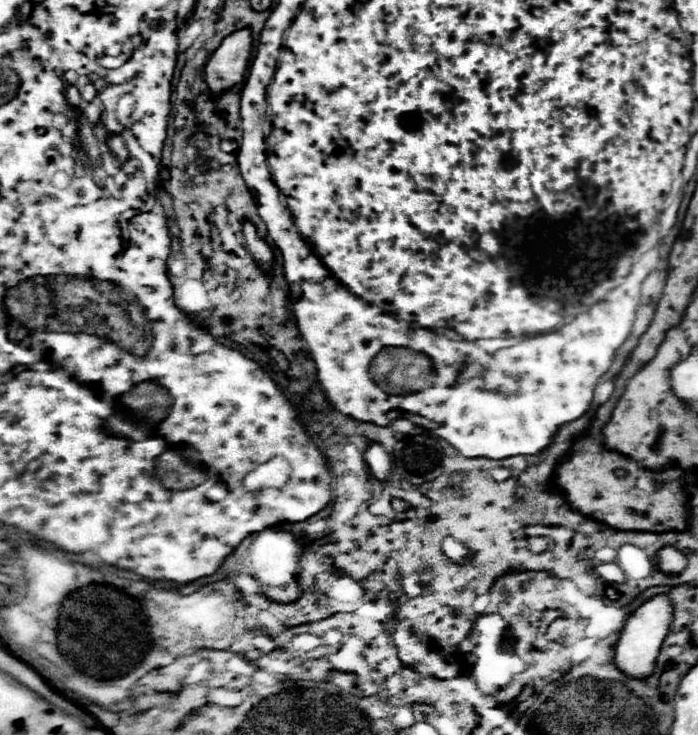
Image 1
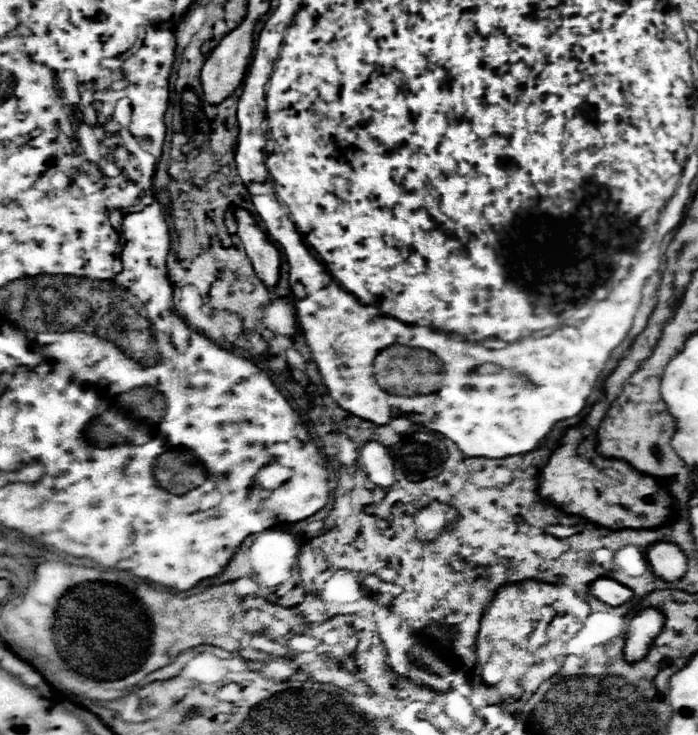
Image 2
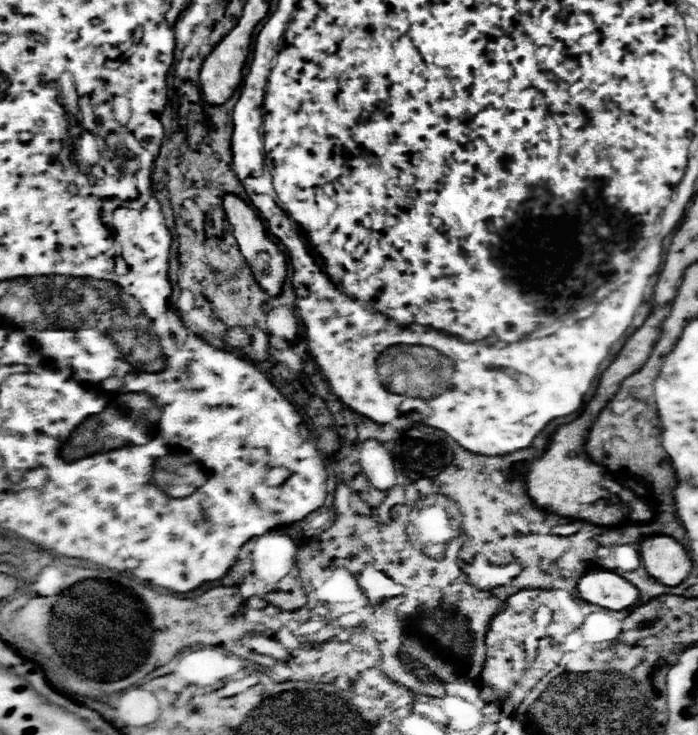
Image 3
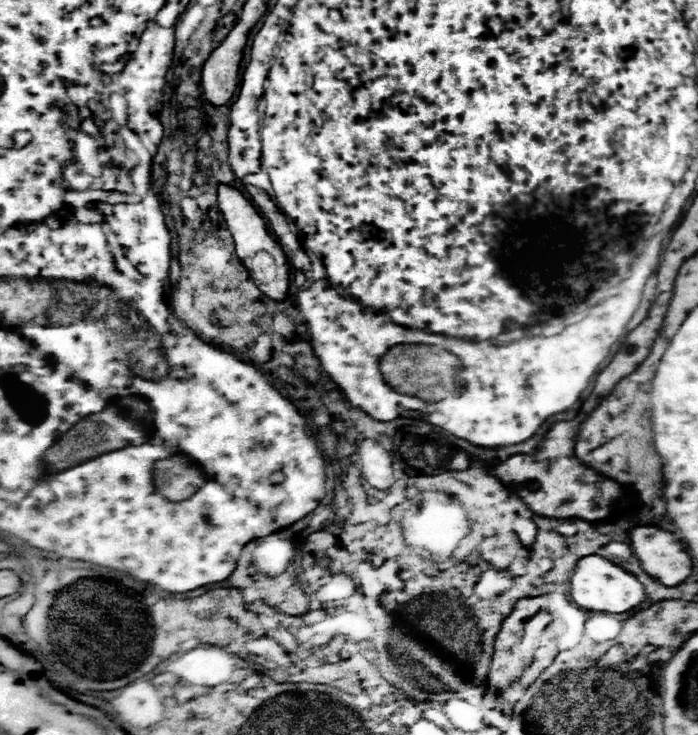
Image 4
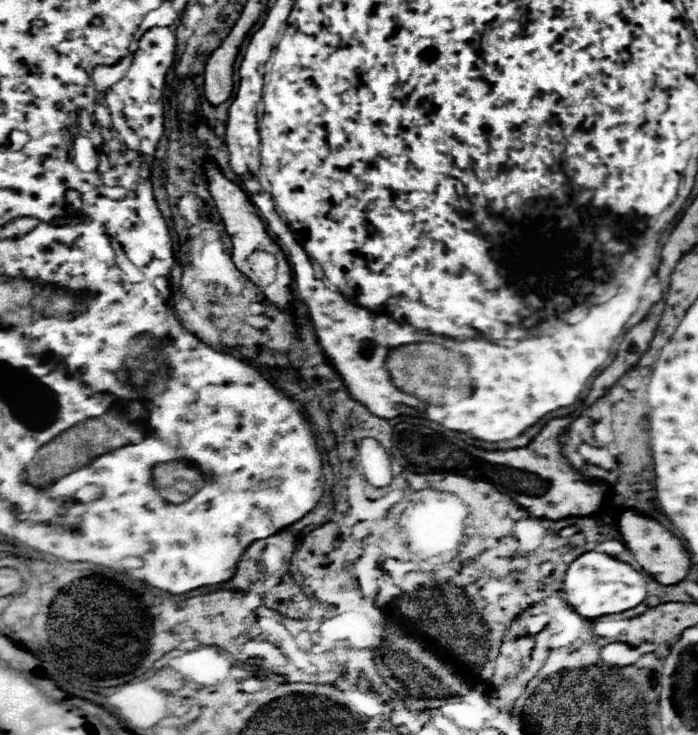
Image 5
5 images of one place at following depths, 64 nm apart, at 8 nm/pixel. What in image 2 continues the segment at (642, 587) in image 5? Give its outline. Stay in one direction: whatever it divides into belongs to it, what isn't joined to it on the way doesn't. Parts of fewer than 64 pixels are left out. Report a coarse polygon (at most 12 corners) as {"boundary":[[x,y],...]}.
{"boundary":[[610,578],[590,586],[598,600],[620,606],[632,598],[630,588]]}

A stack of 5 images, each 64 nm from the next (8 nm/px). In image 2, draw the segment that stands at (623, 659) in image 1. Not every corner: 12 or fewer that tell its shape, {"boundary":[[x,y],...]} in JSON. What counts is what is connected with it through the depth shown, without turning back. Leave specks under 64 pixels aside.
{"boundary":[[644,608],[624,636],[624,660],[644,660],[666,618]]}

